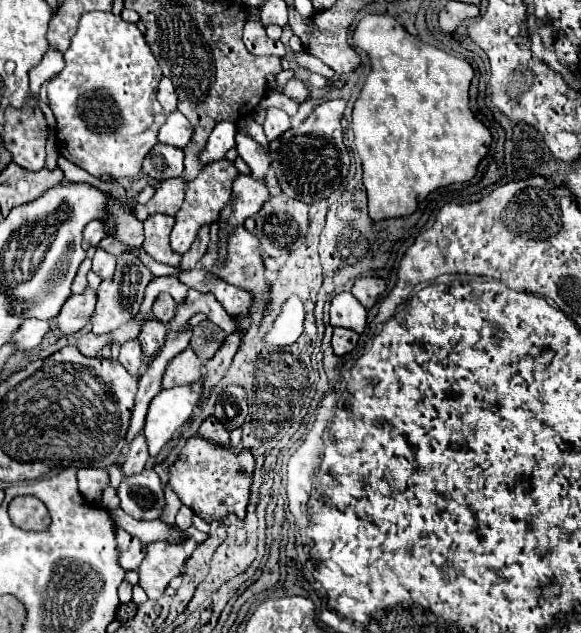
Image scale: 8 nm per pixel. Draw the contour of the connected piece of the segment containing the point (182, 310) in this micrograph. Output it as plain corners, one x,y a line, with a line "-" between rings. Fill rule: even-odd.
190,288
186,294
186,300
176,306
176,316
168,324
168,328
170,328
168,338
176,338
182,330
188,330
190,328
188,320
198,313
206,314
216,326
224,328
226,334
232,334
238,324
244,330
248,330
248,326
250,326
250,318
236,318
234,320
230,314
226,314
222,304
212,294
204,294
204,292

